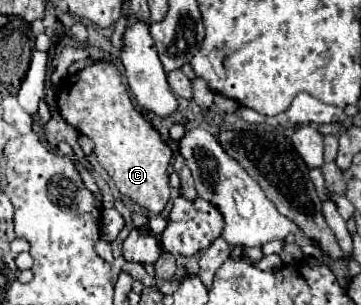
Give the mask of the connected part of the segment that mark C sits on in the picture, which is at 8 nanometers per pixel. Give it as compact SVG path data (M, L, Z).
M96 61L76 73L64 101L58 101L60 115L82 135L94 141L94 155L114 181L116 189L140 207L158 215L170 199L168 167L172 149L162 143L158 131L134 109L120 71L112 61Z

